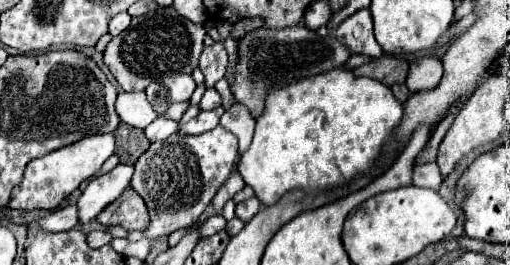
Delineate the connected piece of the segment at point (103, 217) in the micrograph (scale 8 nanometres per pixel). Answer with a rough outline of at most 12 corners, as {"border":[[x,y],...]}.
{"border":[[131,187],[97,215],[105,227],[145,229],[149,213]]}

